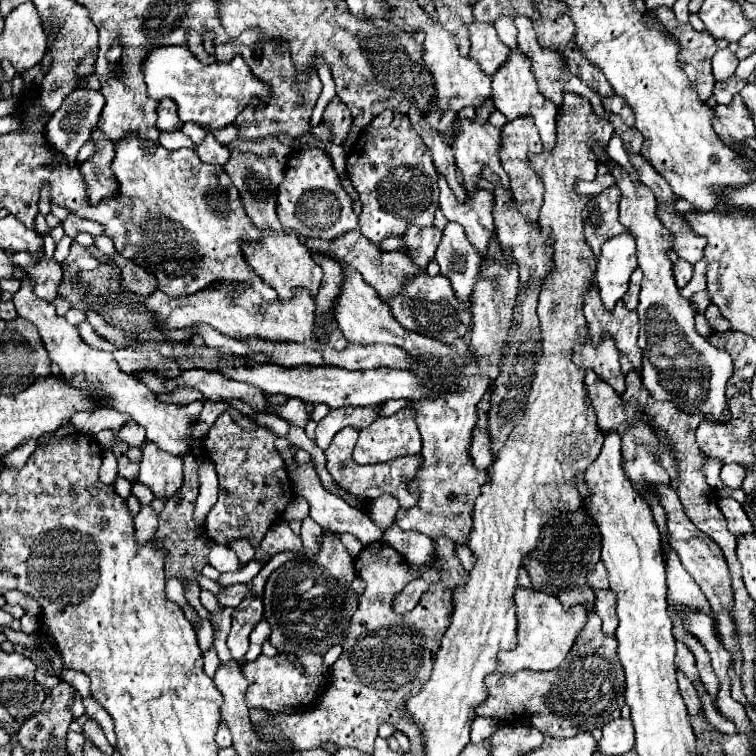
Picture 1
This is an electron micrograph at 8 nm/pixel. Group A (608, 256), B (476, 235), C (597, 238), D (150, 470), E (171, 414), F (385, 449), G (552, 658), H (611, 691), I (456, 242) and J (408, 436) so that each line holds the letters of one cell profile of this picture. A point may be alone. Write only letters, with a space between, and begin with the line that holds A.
A
B
C
D
E
F J
G
H
I

